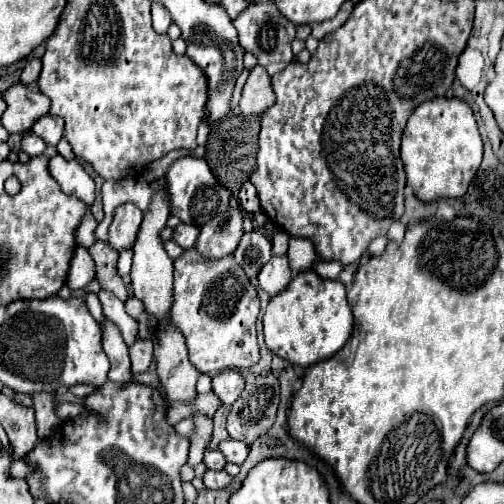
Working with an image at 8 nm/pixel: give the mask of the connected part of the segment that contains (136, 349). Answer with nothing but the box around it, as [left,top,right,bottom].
[129,338,153,372]

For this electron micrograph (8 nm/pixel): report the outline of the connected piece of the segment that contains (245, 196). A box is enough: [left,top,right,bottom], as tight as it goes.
[239,182,259,214]

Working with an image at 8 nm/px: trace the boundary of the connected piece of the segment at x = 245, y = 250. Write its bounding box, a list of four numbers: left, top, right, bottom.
[233,230,271,278]

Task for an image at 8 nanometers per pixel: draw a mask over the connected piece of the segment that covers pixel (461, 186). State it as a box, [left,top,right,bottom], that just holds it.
[401,98,483,202]

